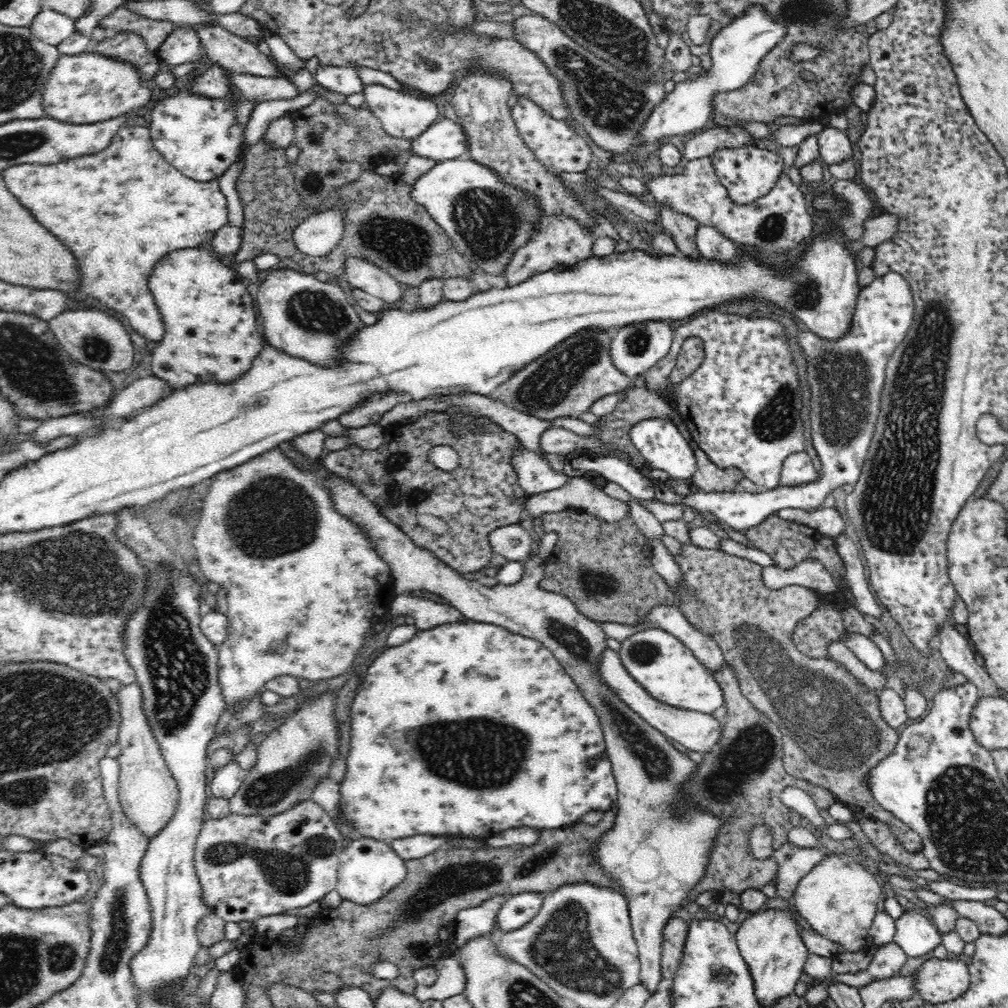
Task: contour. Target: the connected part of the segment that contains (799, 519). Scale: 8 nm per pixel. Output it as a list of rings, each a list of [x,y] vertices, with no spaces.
[[[794,507],[778,508],[776,514],[784,520],[805,524],[827,538],[835,538],[844,532],[845,522],[835,507],[818,508],[816,512]]]

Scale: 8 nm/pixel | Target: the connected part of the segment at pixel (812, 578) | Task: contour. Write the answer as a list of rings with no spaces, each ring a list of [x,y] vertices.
[[[809,557],[790,569],[774,571],[771,567],[762,567],[762,583],[769,590],[779,590],[784,586],[802,586],[818,595],[830,595],[840,592],[837,580],[816,559]]]

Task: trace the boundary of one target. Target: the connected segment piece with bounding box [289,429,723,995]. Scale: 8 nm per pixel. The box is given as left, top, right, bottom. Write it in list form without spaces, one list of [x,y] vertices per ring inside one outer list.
[[[318,429],[299,434],[292,438],[289,443],[298,454],[302,454],[308,460],[310,471],[322,479],[322,485],[330,493],[330,501],[332,501],[332,507],[336,509],[336,512],[343,517],[348,517],[352,523],[360,527],[360,531],[366,531],[366,539],[370,539],[380,559],[389,567],[389,575],[392,576],[396,594],[409,594],[414,591],[436,594],[446,600],[450,606],[456,608],[468,621],[504,627],[514,634],[540,641],[556,657],[564,670],[570,674],[582,695],[594,707],[595,713],[600,717],[607,746],[605,753],[611,760],[618,789],[614,828],[600,837],[595,854],[597,854],[597,861],[605,872],[621,884],[624,895],[628,899],[631,927],[633,928],[633,937],[636,939],[640,961],[639,982],[648,989],[650,995],[657,993],[658,984],[663,978],[661,973],[662,932],[668,919],[673,916],[672,912],[676,912],[684,906],[682,902],[686,900],[688,890],[692,890],[692,886],[696,886],[696,882],[704,876],[706,864],[708,864],[708,852],[714,844],[716,831],[720,829],[720,826],[723,826],[723,822],[710,813],[696,812],[690,808],[686,812],[680,812],[678,809],[674,815],[672,806],[674,806],[676,792],[692,776],[696,763],[672,747],[660,731],[646,723],[640,715],[632,711],[624,701],[620,700],[608,686],[599,680],[596,668],[600,664],[602,650],[607,648],[607,636],[604,635],[599,624],[582,615],[568,597],[558,592],[546,591],[540,587],[540,582],[544,579],[546,572],[546,562],[556,547],[558,533],[554,531],[538,533],[537,552],[532,554],[530,558],[526,558],[526,562],[523,562],[524,573],[517,584],[497,583],[493,587],[488,587],[479,584],[476,579],[467,580],[463,578],[462,573],[454,570],[444,560],[440,560],[433,550],[414,544],[414,541],[405,532],[402,532],[399,526],[388,520],[388,517],[384,516],[383,512],[380,512],[380,509],[371,500],[368,500],[368,497],[350,480],[327,470],[322,463],[324,438],[326,438],[326,434]]]

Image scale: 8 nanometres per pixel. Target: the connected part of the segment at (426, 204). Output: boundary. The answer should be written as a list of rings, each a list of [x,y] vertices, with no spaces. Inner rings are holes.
[[[458,157],[441,161],[420,176],[411,187],[410,196],[414,203],[424,208],[430,218],[445,230],[459,247],[460,254],[464,254],[474,266],[477,265],[477,268],[496,276],[502,276],[502,270],[510,260],[512,252],[522,248],[524,240],[528,242],[528,238],[532,236],[532,228],[538,224],[538,217],[541,214],[528,195],[524,195],[516,187],[498,181],[498,176],[494,175],[492,169],[472,159]]]

